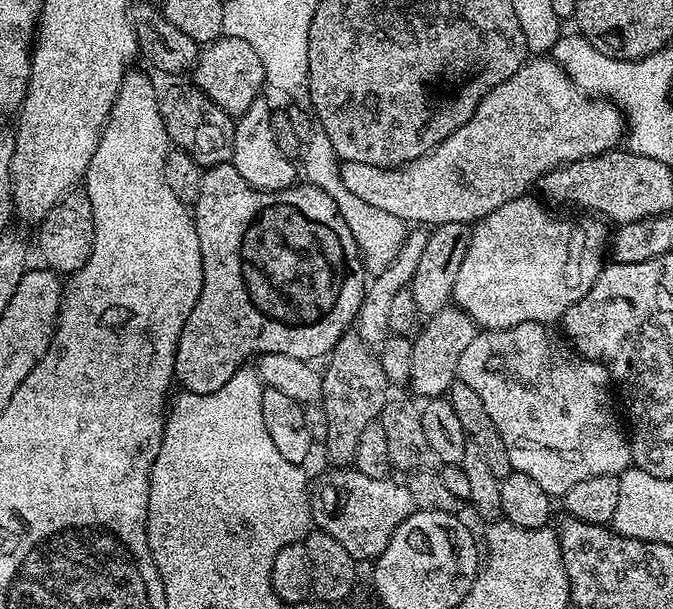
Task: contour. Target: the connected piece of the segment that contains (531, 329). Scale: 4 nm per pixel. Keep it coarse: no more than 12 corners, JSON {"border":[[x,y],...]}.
{"border":[[543,324],[477,331],[458,378],[513,469],[563,497],[632,445],[606,366]]}

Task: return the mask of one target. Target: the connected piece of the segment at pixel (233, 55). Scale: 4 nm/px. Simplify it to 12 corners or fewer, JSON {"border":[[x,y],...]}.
{"border":[[223,35],[201,47],[196,87],[238,118],[261,95],[250,42]]}

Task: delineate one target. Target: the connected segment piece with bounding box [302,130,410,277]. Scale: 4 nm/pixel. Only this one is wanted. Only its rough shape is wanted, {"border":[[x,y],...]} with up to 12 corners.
{"border":[[313,131],[302,176],[338,206],[369,277],[382,274],[410,228],[362,202],[340,177],[330,138]]}

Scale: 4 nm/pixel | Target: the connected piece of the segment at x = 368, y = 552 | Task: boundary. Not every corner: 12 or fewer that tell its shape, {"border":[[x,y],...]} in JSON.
{"border":[[336,466],[312,523],[375,561],[417,511],[407,483]]}

